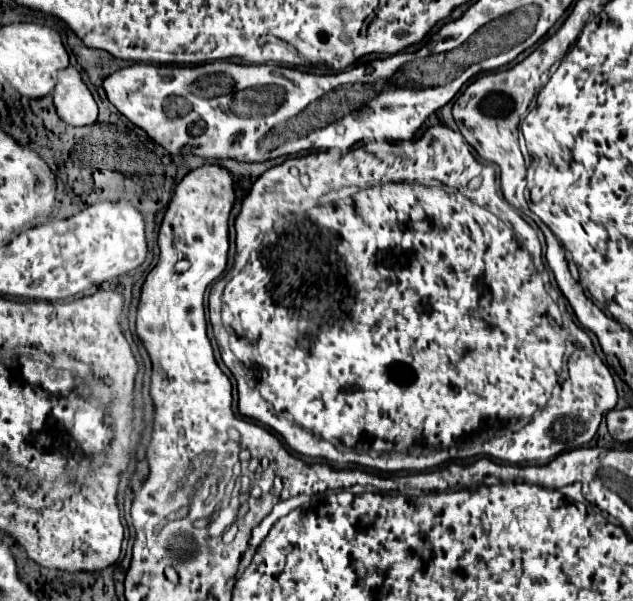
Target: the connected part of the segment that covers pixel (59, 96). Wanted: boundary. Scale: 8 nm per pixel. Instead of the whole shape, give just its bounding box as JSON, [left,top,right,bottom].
[52,66,98,126]

